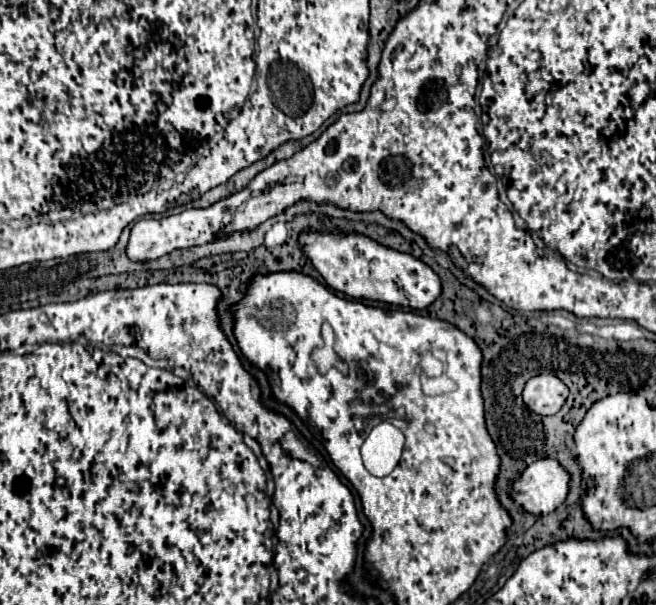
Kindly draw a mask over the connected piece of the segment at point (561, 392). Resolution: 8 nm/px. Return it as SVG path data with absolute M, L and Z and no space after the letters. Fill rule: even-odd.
M540 374L526 382L522 398L536 414L556 414L556 408L562 408L568 398L568 386L552 374Z

